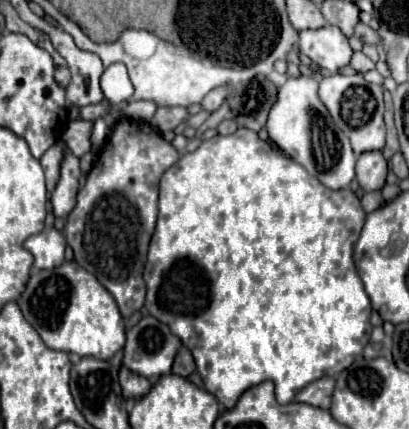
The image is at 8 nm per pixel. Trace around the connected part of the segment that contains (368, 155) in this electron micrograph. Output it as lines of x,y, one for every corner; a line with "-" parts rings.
364,152
356,162
356,180
364,192
382,190
388,176
388,162
382,152

